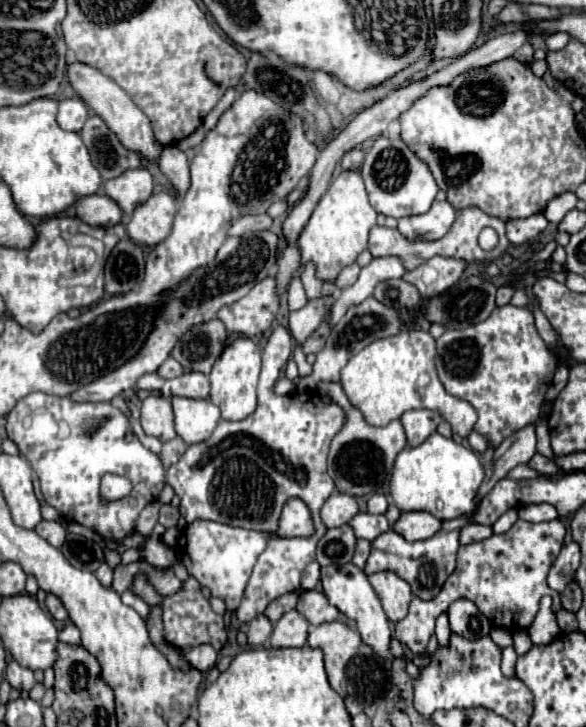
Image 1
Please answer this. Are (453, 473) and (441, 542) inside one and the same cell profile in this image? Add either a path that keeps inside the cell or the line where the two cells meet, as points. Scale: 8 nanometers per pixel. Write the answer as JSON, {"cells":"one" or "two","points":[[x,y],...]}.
{"cells":"two","points":[[442,521],[452,520],[453,518],[464,516],[465,514],[468,514],[469,512],[472,512],[474,509],[476,509]]}

